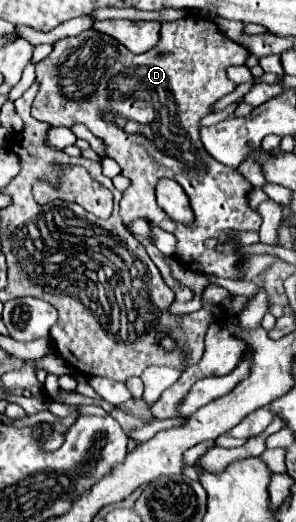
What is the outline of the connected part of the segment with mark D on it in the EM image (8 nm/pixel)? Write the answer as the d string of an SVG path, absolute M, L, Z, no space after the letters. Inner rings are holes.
M198 16L164 22L160 30L160 42L142 56L122 50L122 44L108 34L86 30L78 36L68 36L54 42L54 50L50 52L50 56L36 64L36 82L40 84L40 90L32 104L32 118L50 126L84 124L94 136L102 138L108 146L108 156L114 158L120 164L122 174L130 178L130 186L120 200L122 222L128 226L132 220L144 218L160 226L162 230L172 232L178 238L176 260L192 272L214 272L216 276L236 278L236 260L240 256L222 256L214 248L206 248L204 240L218 238L220 242L234 242L230 230L258 230L262 218L248 206L248 192L252 190L252 184L246 182L234 168L218 164L212 156L206 154L198 138L198 122L210 112L214 102L236 88L236 84L232 84L232 80L228 80L226 76L226 68L242 66L246 64L246 60L248 50L244 46L228 40L214 22ZM160 178L170 178L184 188L194 210L192 228L176 224L156 204L154 188Z

